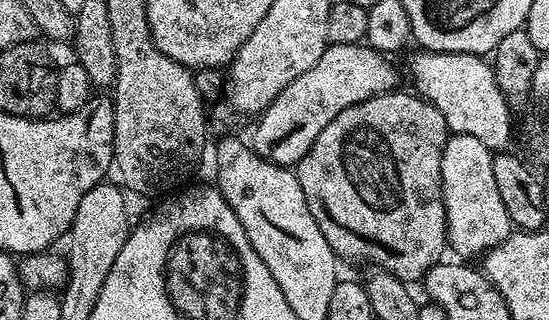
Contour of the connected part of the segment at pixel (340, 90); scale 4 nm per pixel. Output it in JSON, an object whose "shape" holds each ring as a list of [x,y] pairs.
{"shape":[[[333,43],[328,45],[311,69],[302,73],[296,80],[293,80],[282,89],[276,99],[272,101],[258,116],[259,124],[255,132],[249,138],[249,146],[258,153],[262,159],[270,163],[276,163],[279,167],[294,168],[309,153],[313,141],[349,105],[357,105],[369,97],[383,95],[387,91],[396,90],[400,86],[399,75],[395,72],[392,60],[384,55],[382,51],[374,51],[373,48],[363,43]]]}

